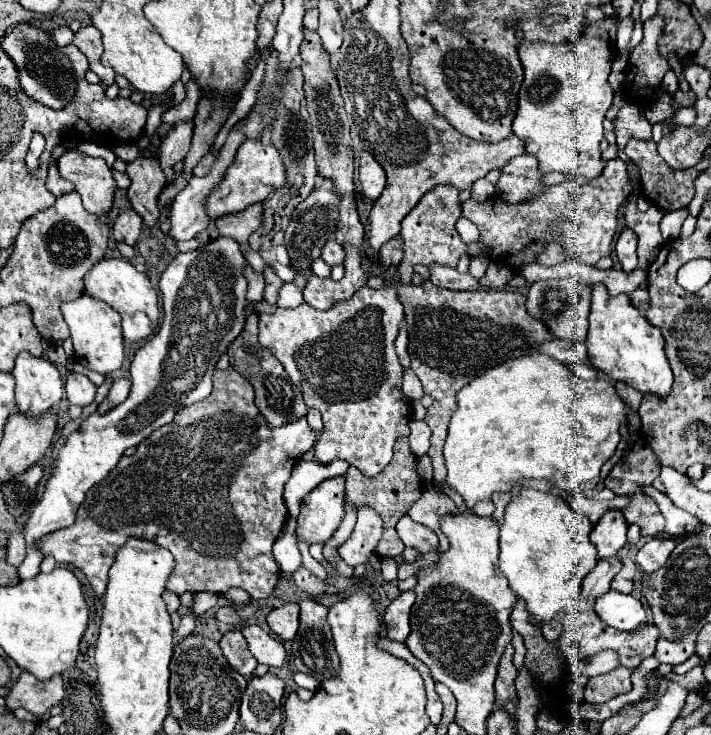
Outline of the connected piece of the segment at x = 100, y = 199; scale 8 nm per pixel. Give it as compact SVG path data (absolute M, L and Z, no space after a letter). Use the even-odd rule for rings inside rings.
M66 152L58 158L58 170L64 180L76 186L84 208L96 216L110 212L116 192L116 182L108 164L102 158L92 158L80 152Z

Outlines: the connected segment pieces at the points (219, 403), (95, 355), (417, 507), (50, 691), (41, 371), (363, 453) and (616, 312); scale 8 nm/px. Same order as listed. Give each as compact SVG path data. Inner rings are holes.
M234 368L216 370L212 382L214 390L208 398L182 408L168 426L154 430L154 434L138 446L134 456L122 456L108 478L88 490L72 526L56 530L38 542L40 550L52 554L56 562L72 564L82 570L98 600L104 598L108 570L128 536L152 540L172 552L176 566L166 582L166 590L178 596L184 592L226 594L230 588L244 588L254 600L272 596L280 578L272 544L282 534L288 518L282 498L284 484L290 478L292 464L300 454L312 448L316 432L308 426L306 418L270 428L256 410L252 384Z
M82 294L76 300L62 302L62 316L68 324L70 338L74 344L76 362L80 362L88 370L96 370L100 374L112 374L122 366L124 360L124 336L120 328L120 314L112 310L106 302L100 302L98 298L92 298L88 294Z
M432 484L432 486L426 486L422 498L412 504L412 508L408 510L408 516L410 516L414 522L424 524L424 526L428 526L430 530L434 530L434 532L438 534L438 540L440 540L438 550L442 552L442 550L444 550L444 544L448 544L448 540L446 540L446 536L442 534L438 522L440 522L440 518L442 518L444 514L454 514L454 512L458 512L456 504L454 504L446 494L438 492L438 490L434 488L434 484Z
M22 672L18 682L10 688L6 696L6 706L10 710L24 708L36 716L42 716L52 706L60 704L62 698L64 698L62 676L52 676L50 680L38 680L36 676Z
M20 352L12 374L16 378L16 402L22 412L40 416L62 400L64 384L54 362Z
M386 284L384 290L362 286L352 298L336 302L328 310L300 304L298 308L278 308L274 314L260 314L260 344L284 366L292 384L302 392L306 406L316 408L322 414L324 430L314 446L318 462L328 464L342 458L356 466L364 476L376 476L392 460L394 442L400 436L410 434L410 400L404 398L400 390L404 368L394 352L394 340L402 318L404 306L396 296L394 284Z
M594 284L586 346L590 364L608 374L612 380L620 380L642 394L652 394L658 398L668 396L674 378L664 354L662 332L632 306L626 294L610 296L602 284Z

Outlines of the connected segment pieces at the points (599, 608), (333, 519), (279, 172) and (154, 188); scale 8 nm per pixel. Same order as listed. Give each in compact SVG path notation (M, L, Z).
M608 590L602 598L596 600L596 614L612 628L630 632L646 624L644 604L632 594L620 594L616 590Z
M344 476L318 484L302 502L296 532L308 544L326 542L344 516Z
M246 140L238 148L236 160L228 168L226 178L210 194L206 210L208 210L210 218L218 218L218 216L224 216L224 214L240 212L250 204L266 200L266 196L270 196L276 188L282 188L284 184L286 184L286 170L284 170L284 162L280 158L280 152L272 144L264 144L262 140Z
M142 156L140 160L128 164L126 174L132 180L132 186L128 188L128 200L132 208L140 214L146 228L154 228L160 220L158 196L166 186L164 172L156 160Z

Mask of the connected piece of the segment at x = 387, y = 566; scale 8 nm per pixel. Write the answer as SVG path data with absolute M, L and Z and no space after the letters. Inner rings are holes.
M382 558L382 578L384 582L396 582L396 562L392 558Z

